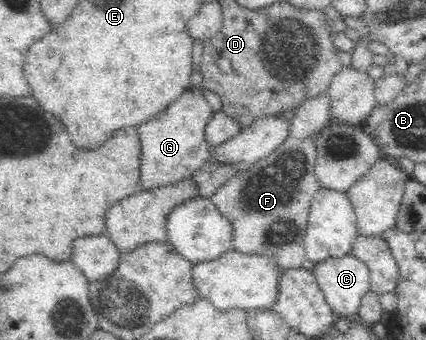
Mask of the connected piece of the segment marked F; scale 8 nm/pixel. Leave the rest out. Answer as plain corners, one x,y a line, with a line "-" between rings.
289,136
275,151
250,164
248,169
231,178
211,198
233,220
233,249
245,253
265,252
279,258
285,269
301,268
306,258
303,241
307,235
311,203
322,186
315,171
317,161
316,136

